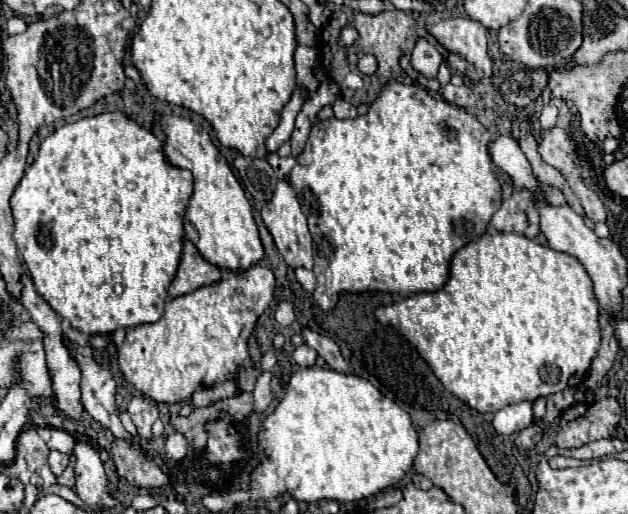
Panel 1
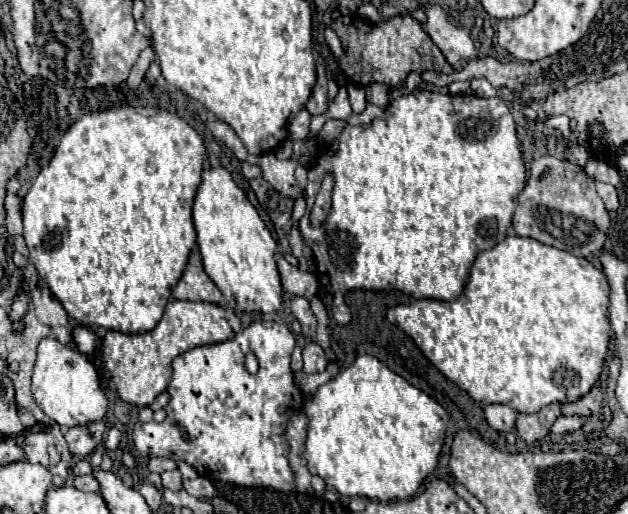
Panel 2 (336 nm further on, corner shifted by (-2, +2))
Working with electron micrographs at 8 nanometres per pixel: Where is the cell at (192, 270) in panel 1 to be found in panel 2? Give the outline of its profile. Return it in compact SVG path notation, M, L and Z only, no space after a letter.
M198 247L192 249L188 265L186 265L178 285L172 289L172 297L186 299L186 301L208 301L208 303L216 303L216 305L226 303L220 289L214 285L214 281L204 271Z

